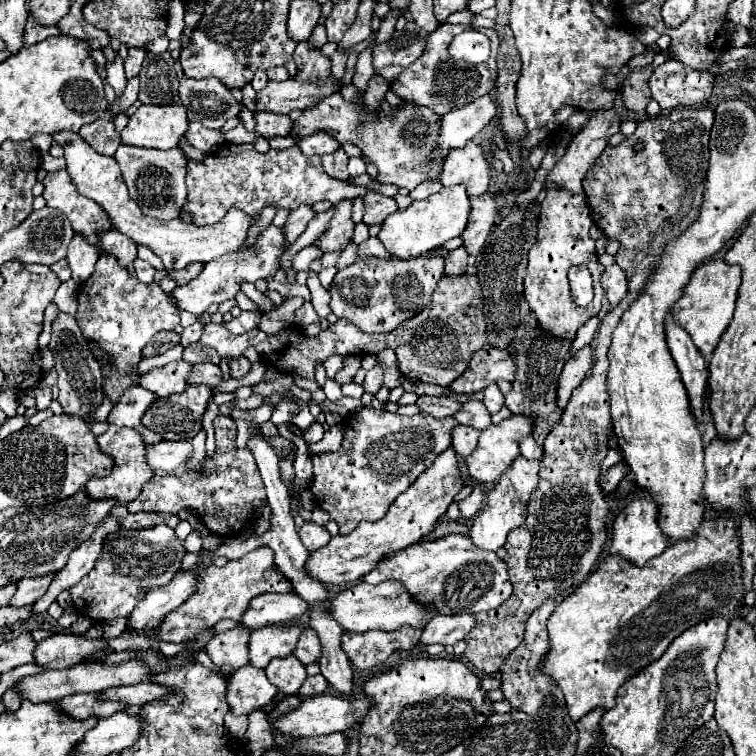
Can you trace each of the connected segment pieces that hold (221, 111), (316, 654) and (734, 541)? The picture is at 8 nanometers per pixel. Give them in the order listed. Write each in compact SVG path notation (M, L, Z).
M216 77L208 79L180 79L180 103L188 109L188 119L198 121L210 129L222 129L226 119L238 117L240 103L232 91Z
M304 629L304 633L300 635L300 641L298 641L296 649L294 649L294 655L304 665L320 659L320 641L318 641L318 635L312 629Z
M632 499L614 519L610 555L598 563L596 571L592 571L588 579L582 581L582 585L572 595L568 595L548 619L550 653L540 667L552 675L562 689L568 715L574 721L578 721L594 707L612 709L616 705L616 693L620 685L628 677L654 663L678 635L704 619L732 617L744 601L746 591L742 583L742 551L736 521L732 515L704 517L692 539L682 539L674 541L670 547L668 545L670 537L666 537L660 529L656 501Z

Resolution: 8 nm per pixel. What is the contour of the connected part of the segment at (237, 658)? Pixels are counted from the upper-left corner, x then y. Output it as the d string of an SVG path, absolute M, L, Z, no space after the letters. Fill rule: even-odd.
M244 625L222 631L208 641L206 653L226 675L232 675L238 667L248 663L248 635L250 629Z

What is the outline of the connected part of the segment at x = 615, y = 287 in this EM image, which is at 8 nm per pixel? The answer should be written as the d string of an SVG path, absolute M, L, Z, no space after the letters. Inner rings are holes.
M612 265L612 267L606 267L600 281L606 291L606 299L608 299L610 307L616 307L628 291L628 277L624 275L624 271L618 265Z

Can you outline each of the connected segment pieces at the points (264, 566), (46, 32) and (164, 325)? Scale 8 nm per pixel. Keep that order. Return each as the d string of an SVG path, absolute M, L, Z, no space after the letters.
M260 547L260 549L244 555L242 559L228 561L226 567L210 565L200 573L196 593L190 595L176 611L172 611L164 617L164 621L160 625L160 637L164 641L186 645L192 639L196 639L196 635L214 627L222 619L232 619L232 621L240 623L240 619L244 617L244 611L248 609L248 603L254 597L270 593L270 591L276 591L276 593L292 591L292 583L286 579L286 575L274 563L270 547Z
M28 15L26 27L24 27L24 47L36 45L36 43L40 43L52 35L60 35L60 29L58 27L40 27L40 23L36 23L32 19L32 15Z
M102 253L96 271L80 287L76 321L84 339L96 343L112 365L110 377L104 377L102 391L116 405L128 387L140 383L142 375L136 369L142 361L142 349L146 343L158 331L172 331L180 323L180 317L178 309L170 305L168 295L158 287L158 283L144 285L138 279L130 279L128 271L116 263L114 255Z

